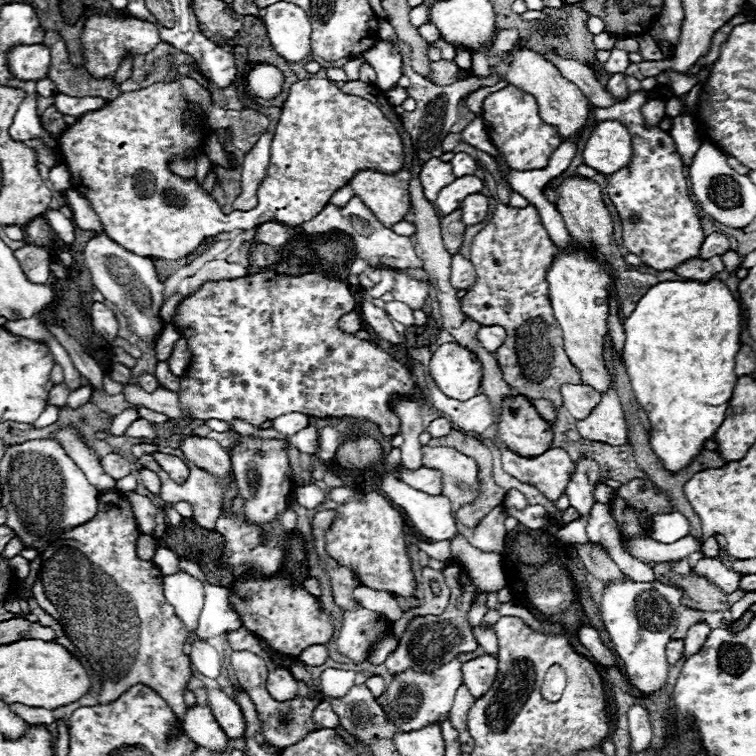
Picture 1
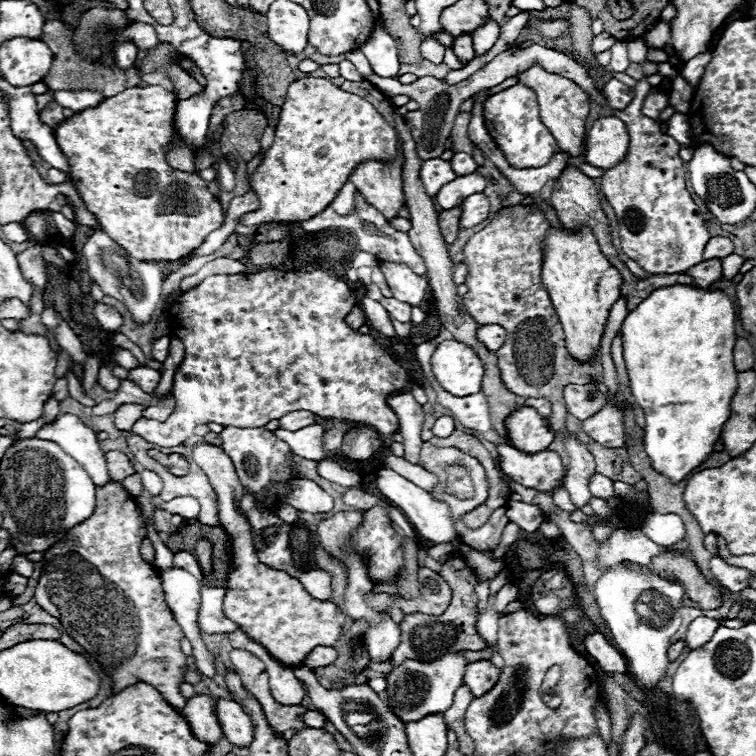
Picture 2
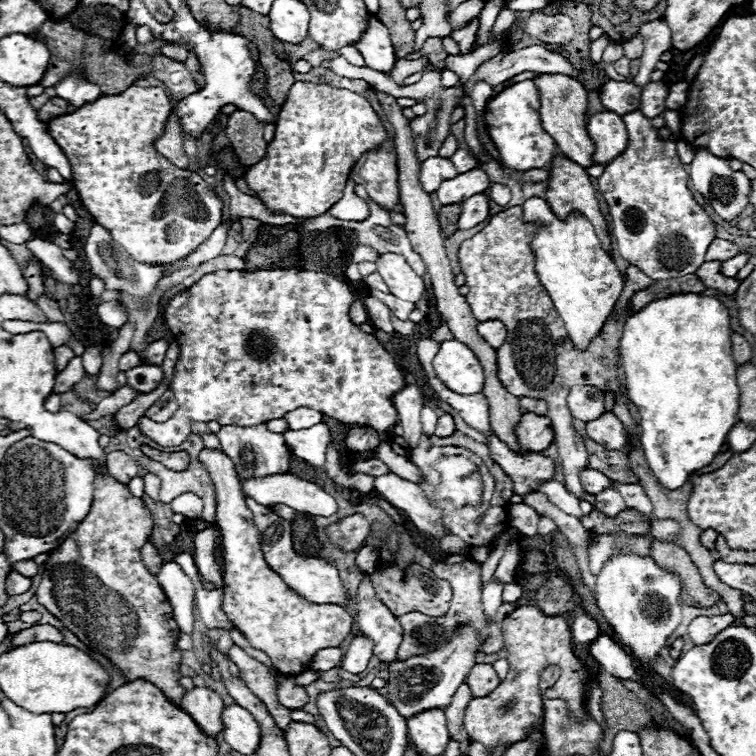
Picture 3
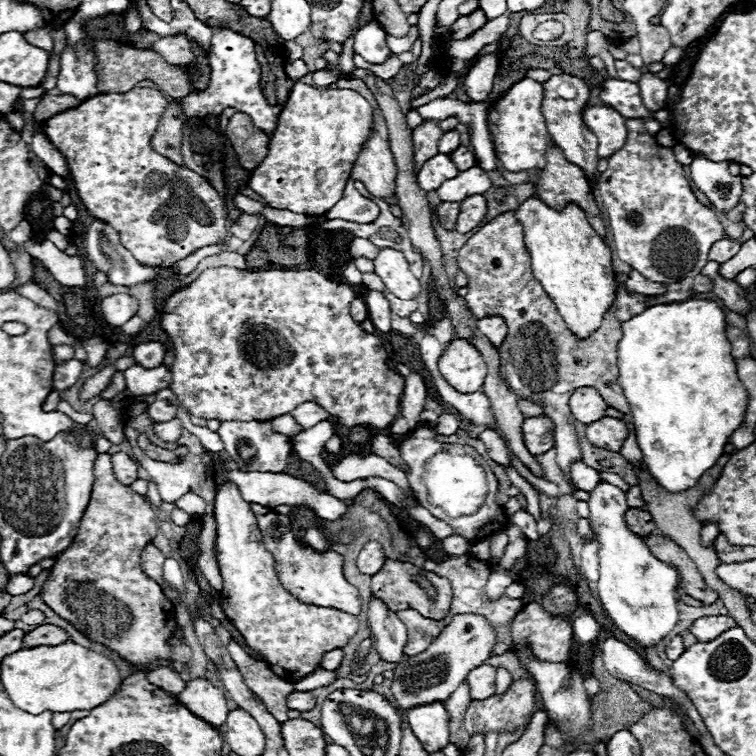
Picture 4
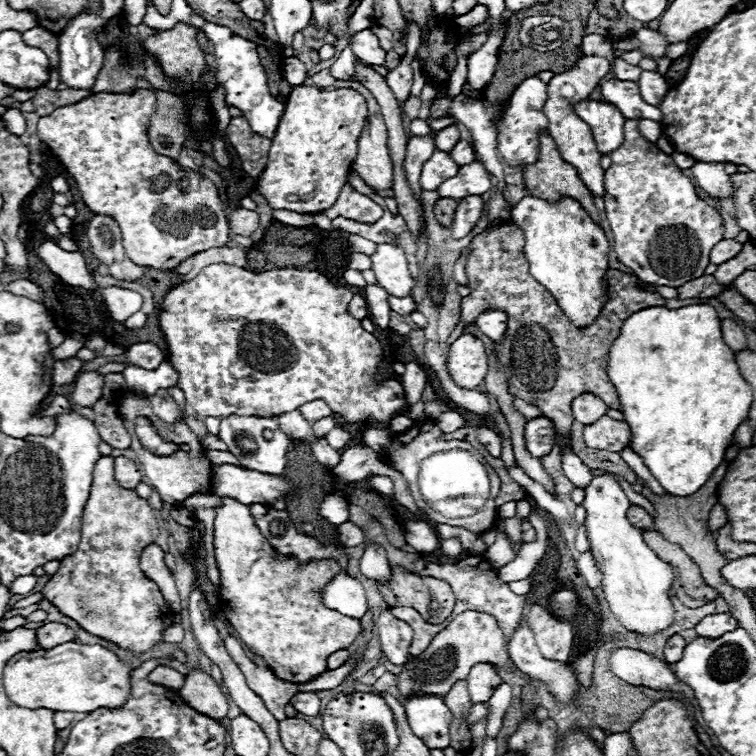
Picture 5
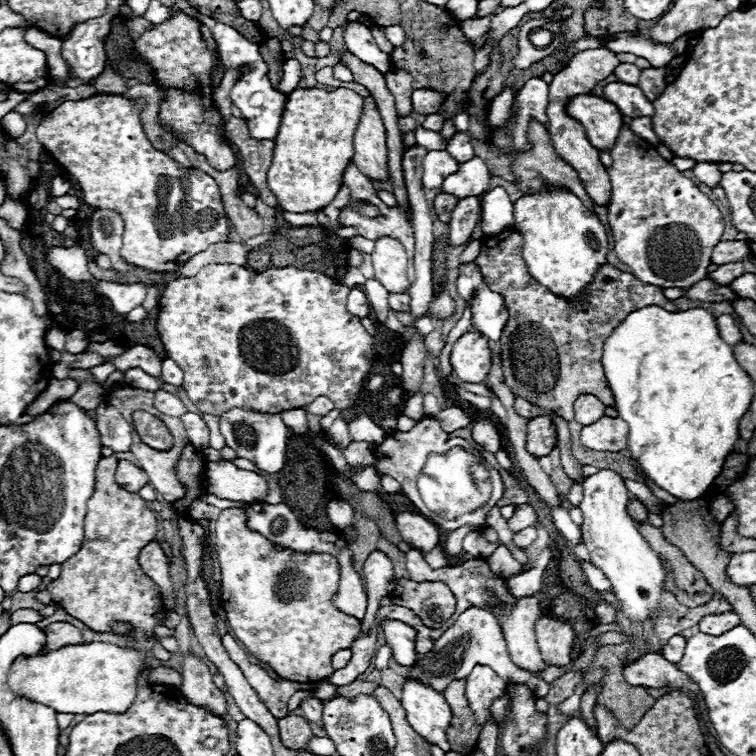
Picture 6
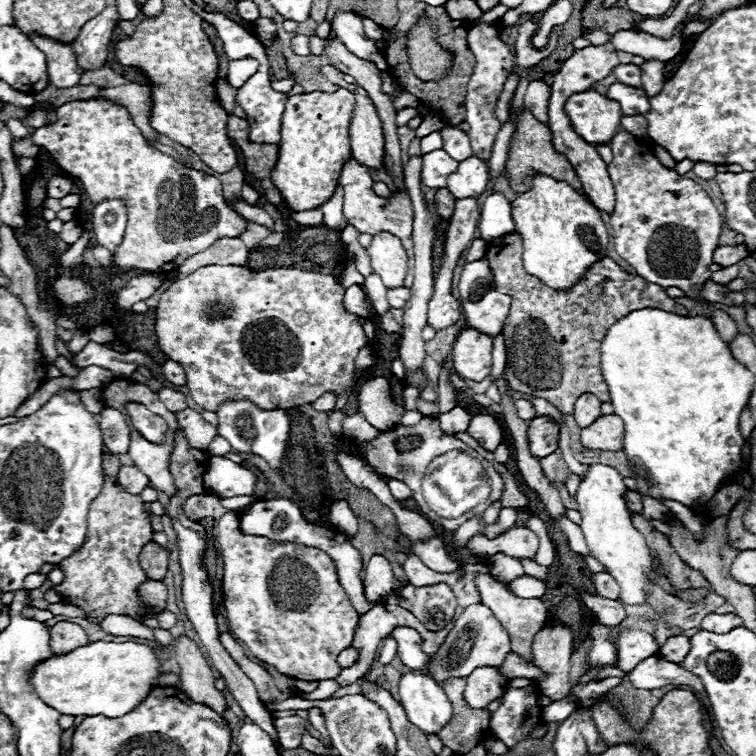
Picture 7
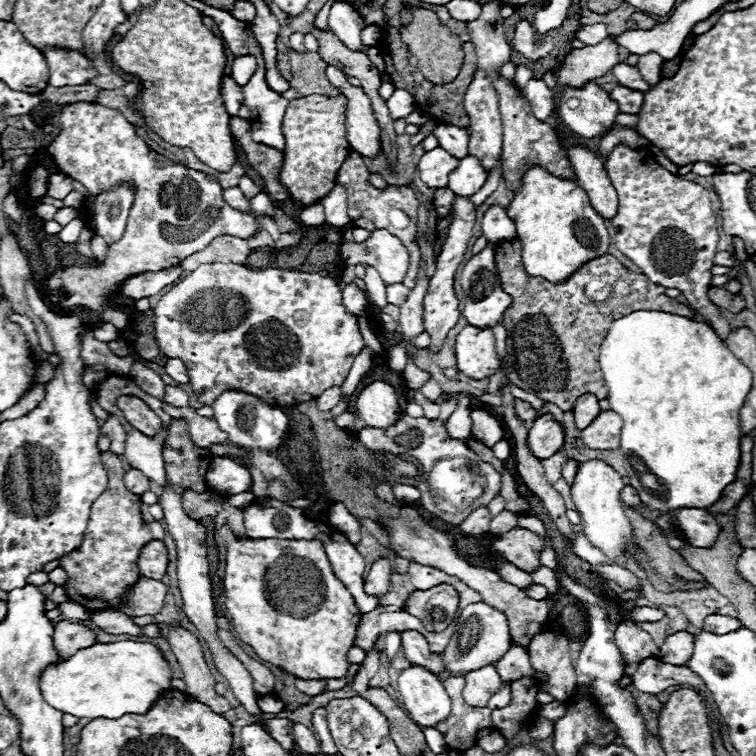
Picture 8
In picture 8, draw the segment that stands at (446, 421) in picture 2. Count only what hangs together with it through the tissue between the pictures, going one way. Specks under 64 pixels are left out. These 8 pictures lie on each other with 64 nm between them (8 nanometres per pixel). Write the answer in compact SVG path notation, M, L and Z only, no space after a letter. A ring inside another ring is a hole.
M460 392L458 394L458 406L448 420L448 434L456 440L462 440L462 442L472 438L472 420L470 420L468 408L470 408L470 394Z

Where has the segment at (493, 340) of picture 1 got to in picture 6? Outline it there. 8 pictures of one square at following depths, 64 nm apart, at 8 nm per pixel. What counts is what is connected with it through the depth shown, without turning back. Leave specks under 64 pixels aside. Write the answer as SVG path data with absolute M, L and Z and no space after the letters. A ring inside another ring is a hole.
M474 262L460 266L458 294L470 304L472 326L488 340L500 340L508 322L508 308L502 294L488 290L480 268Z

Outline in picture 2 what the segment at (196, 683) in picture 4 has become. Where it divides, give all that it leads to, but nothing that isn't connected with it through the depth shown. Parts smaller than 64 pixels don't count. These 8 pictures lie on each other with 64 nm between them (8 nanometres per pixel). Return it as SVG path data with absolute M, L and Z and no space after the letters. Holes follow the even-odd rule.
M210 694L192 696L190 700L186 700L182 714L190 722L190 728L196 734L196 738L216 744L216 740L220 740L224 736L222 726L218 722L214 696L210 696Z

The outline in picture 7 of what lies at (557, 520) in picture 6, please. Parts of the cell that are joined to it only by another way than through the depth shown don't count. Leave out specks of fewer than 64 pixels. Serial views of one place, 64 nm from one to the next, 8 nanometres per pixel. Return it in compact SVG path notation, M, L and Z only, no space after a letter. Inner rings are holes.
M564 518L562 522L558 522L558 528L566 534L570 548L572 548L576 554L580 554L580 556L590 554L590 550L588 550L588 546L586 546L586 540L584 540L584 536L582 536L580 526L576 526L574 522L570 522L568 518Z

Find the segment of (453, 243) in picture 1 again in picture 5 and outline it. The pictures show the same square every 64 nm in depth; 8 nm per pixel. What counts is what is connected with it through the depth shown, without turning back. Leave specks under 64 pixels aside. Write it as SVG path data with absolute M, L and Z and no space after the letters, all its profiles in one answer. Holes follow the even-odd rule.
M438 198L434 214L436 214L436 218L438 218L438 222L442 226L446 226L446 228L452 226L452 218L454 218L456 206L458 206L458 200L454 200L454 198Z

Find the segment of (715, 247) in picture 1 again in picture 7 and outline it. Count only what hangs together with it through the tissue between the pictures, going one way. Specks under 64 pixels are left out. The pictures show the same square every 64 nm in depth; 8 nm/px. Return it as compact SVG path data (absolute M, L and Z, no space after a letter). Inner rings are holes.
M718 246L716 252L714 252L714 264L732 266L732 264L744 260L746 256L748 256L746 246L738 246L738 248L732 248L732 246Z

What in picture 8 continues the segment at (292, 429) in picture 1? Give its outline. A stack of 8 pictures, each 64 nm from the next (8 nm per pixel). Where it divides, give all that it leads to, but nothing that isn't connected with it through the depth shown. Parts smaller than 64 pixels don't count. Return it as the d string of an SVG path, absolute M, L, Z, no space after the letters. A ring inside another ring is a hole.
M332 386L332 388L324 390L324 394L318 396L318 408L320 410L332 410L338 404L340 398L342 398L342 388L340 386Z

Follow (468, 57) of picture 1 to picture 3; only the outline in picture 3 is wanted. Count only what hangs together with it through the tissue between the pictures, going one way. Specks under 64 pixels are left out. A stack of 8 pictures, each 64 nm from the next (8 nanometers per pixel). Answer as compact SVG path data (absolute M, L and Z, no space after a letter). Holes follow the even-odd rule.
M474 18L472 22L466 22L460 30L452 30L452 38L456 40L456 44L460 46L460 52L462 54L468 54L474 40L476 40L476 32L478 32L478 26L480 26L480 18Z

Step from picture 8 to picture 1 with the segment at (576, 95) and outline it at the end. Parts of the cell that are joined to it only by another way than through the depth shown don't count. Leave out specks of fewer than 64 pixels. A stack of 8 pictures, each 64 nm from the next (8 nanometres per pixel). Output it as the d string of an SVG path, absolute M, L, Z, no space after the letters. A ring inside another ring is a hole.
M618 120L598 122L584 146L584 164L608 176L632 158L632 138L626 126Z

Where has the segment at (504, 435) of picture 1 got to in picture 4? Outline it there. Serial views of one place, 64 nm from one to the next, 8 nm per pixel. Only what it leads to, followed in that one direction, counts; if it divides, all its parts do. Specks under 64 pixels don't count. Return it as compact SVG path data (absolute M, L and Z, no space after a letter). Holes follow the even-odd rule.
M546 416L526 418L522 424L524 444L530 454L538 456L554 446L554 424Z

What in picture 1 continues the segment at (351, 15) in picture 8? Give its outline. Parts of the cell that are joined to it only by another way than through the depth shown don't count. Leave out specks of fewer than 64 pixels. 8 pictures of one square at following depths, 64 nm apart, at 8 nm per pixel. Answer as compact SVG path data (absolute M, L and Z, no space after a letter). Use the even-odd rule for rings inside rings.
M378 38L376 46L372 46L372 50L366 50L362 56L376 70L378 88L388 90L402 76L402 58L392 42Z

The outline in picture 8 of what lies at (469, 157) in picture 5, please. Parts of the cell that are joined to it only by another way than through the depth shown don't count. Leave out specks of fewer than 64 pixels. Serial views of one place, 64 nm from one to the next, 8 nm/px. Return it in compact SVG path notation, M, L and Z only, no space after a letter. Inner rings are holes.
M440 124L440 126L436 126L436 130L432 134L438 138L440 148L448 150L448 154L452 154L456 158L468 156L468 132L466 132L466 128L452 126L452 124Z

